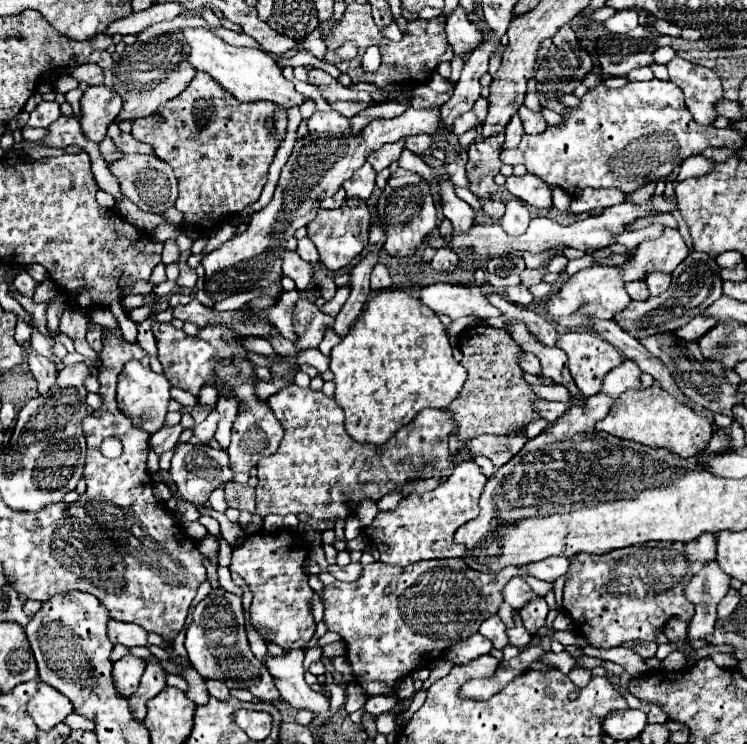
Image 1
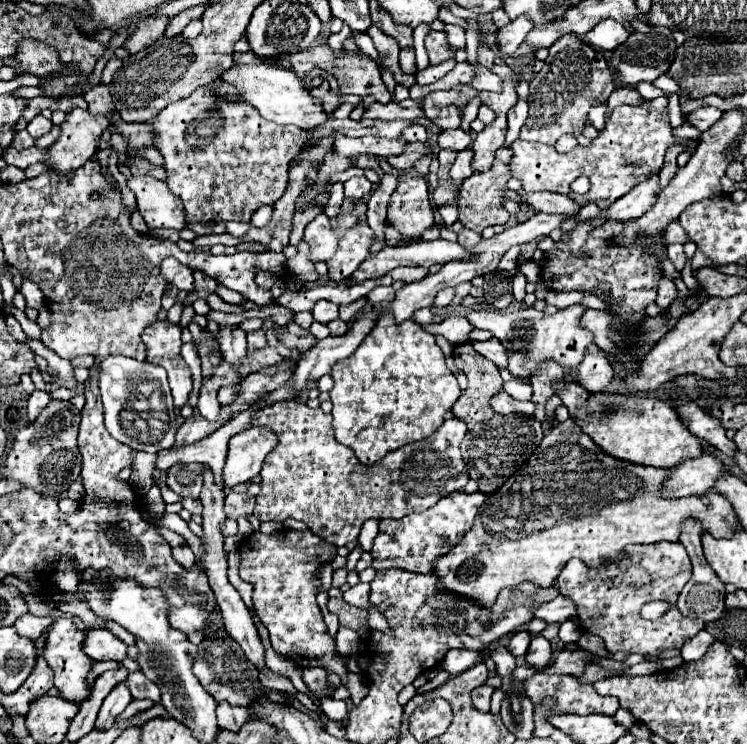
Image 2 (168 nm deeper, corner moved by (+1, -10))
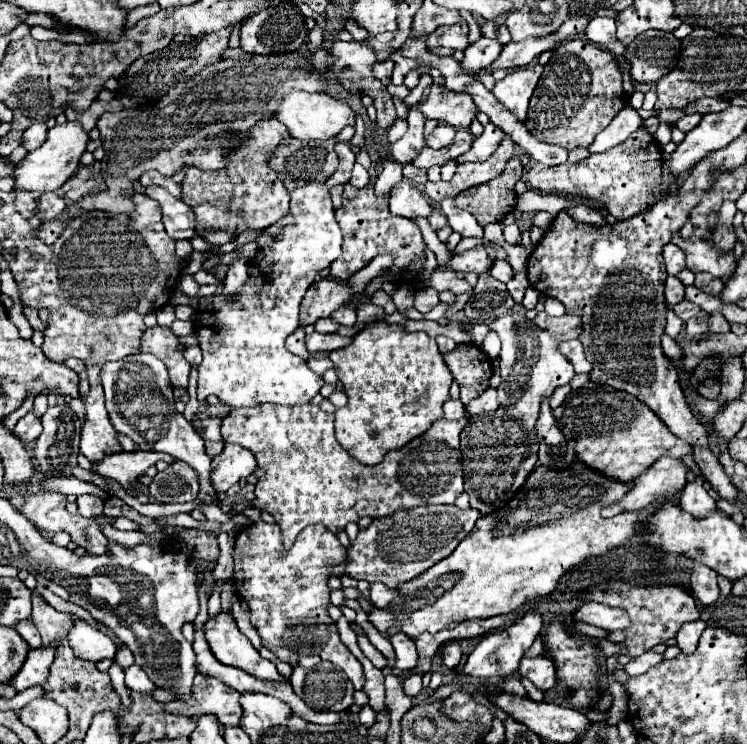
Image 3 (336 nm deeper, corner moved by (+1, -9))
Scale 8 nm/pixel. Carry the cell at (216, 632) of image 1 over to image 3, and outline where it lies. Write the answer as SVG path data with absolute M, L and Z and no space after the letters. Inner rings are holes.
M197 672L195 676L195 688L193 688L193 700L187 704L181 704L177 700L167 702L165 710L169 710L169 714L181 714L181 716L193 716L193 714L215 714L219 718L221 724L231 724L237 726L239 724L239 714L241 704L239 698L241 694L233 688L229 688L223 682L215 682L217 678L207 676Z

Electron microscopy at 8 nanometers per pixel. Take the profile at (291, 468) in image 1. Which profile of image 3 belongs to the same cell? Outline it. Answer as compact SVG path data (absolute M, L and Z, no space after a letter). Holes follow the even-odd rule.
M267 402L251 408L233 408L233 412L223 420L221 436L225 442L241 444L255 454L259 468L265 470L265 476L257 482L255 500L251 504L261 512L269 512L281 526L285 540L293 540L309 524L323 524L329 532L337 534L345 530L349 522L359 522L363 516L383 518L397 510L417 508L423 504L453 504L463 492L459 434L465 424L467 418L441 418L423 436L411 440L399 450L389 452L385 460L375 466L363 466L361 462L353 460L353 456L335 440L333 414L327 414L313 404L279 406Z

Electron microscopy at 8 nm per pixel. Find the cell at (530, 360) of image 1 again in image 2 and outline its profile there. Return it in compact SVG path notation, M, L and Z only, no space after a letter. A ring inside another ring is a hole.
M491 339L491 341L471 341L469 343L473 345L473 349L477 353L483 353L487 359L491 359L497 367L507 367L507 355L501 347L501 343L497 343L497 339Z

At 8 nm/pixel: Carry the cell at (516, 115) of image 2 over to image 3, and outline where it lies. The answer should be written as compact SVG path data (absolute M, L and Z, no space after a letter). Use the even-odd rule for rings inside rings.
M539 64L515 70L515 76L505 76L503 80L497 80L491 92L509 112L517 116L517 120L525 122L529 98L537 86L541 72L543 72L543 66Z

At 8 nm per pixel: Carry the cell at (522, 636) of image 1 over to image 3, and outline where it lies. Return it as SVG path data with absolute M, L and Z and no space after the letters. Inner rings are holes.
M537 610L527 612L521 620L507 626L505 630L499 630L499 632L493 632L493 634L485 636L477 644L477 648L469 654L467 664L463 666L463 670L459 674L461 676L475 676L475 678L481 678L483 682L485 680L499 680L507 674L513 674L519 668L519 662L521 662L523 654L531 648L531 644L533 644L535 636L539 634L539 630L541 630L541 614Z

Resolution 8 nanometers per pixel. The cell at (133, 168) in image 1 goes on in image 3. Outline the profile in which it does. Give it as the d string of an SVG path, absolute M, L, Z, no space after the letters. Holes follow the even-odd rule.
M147 186L145 194L159 202L159 206L163 210L163 224L171 238L189 240L197 234L195 232L195 214L183 200L173 198L161 186Z

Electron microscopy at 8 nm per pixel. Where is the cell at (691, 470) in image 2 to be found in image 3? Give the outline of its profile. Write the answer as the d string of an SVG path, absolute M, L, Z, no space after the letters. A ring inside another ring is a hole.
M669 456L659 458L645 474L641 474L635 480L635 486L621 502L605 508L601 514L609 518L625 510L641 510L653 504L653 500L675 498L685 488L689 472L691 468L683 460L669 458Z

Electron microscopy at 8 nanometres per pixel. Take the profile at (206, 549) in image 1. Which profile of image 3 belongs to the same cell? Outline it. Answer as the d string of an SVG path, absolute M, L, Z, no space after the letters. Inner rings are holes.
M133 354L123 360L107 362L101 368L101 382L105 390L105 406L113 428L119 434L129 436L143 450L167 452L173 458L187 462L201 480L201 490L197 498L205 504L217 504L217 490L211 482L211 458L205 454L203 438L183 418L183 414L167 406L167 402L173 402L173 386L169 382L165 364L151 354Z

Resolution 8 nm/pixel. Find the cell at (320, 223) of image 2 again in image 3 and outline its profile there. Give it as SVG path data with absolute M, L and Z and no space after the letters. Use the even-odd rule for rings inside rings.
M309 184L309 186L303 186L303 188L295 188L291 192L291 210L289 210L293 216L295 216L295 222L291 226L287 226L277 238L275 238L275 244L271 248L259 248L257 256L251 260L251 266L249 266L249 282L245 284L245 290L241 292L241 296L235 300L235 298L225 298L221 294L217 294L213 298L213 304L209 308L203 308L203 310L197 310L193 322L195 322L195 332L199 336L199 346L203 350L203 362L199 364L199 390L197 390L197 400L201 404L205 404L207 396L215 394L219 396L221 402L233 406L234 408L257 406L257 404L263 404L263 402L275 402L275 404L287 404L287 406L301 406L301 404L309 404L311 398L315 394L319 394L319 388L325 384L321 376L313 374L309 368L307 368L307 362L295 354L291 354L287 348L285 348L285 338L299 326L299 304L301 304L301 298L305 294L305 290L311 286L311 282L315 280L315 276L323 270L323 268L329 268L331 262L341 254L341 230L337 226L337 220L333 216L333 206L331 206L331 198L329 198L329 190L325 184Z

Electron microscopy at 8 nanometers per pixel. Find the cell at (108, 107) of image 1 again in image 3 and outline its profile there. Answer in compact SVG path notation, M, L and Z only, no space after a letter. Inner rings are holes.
M73 120L73 122L63 122L63 124L57 124L49 130L47 134L47 140L43 142L41 148L29 152L19 164L17 164L17 170L15 170L15 188L17 190L35 190L35 192L51 192L51 190L57 190L59 186L63 186L69 176L77 170L79 166L79 160L87 148L87 142L89 142L89 134L83 130L81 122L79 120Z

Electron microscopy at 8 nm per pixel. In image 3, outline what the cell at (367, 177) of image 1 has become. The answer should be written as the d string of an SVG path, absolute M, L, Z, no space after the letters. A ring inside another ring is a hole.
M355 164L355 168L353 168L353 176L351 176L349 184L355 186L355 188L365 188L365 186L369 184L369 172L367 172L361 164Z

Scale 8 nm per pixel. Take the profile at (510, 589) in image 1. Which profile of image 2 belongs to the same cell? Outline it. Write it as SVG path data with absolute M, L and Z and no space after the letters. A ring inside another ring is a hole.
M559 595L553 601L543 603L541 607L537 607L535 617L543 619L547 623L563 623L563 621L569 621L569 619L577 617L577 607L571 599Z

